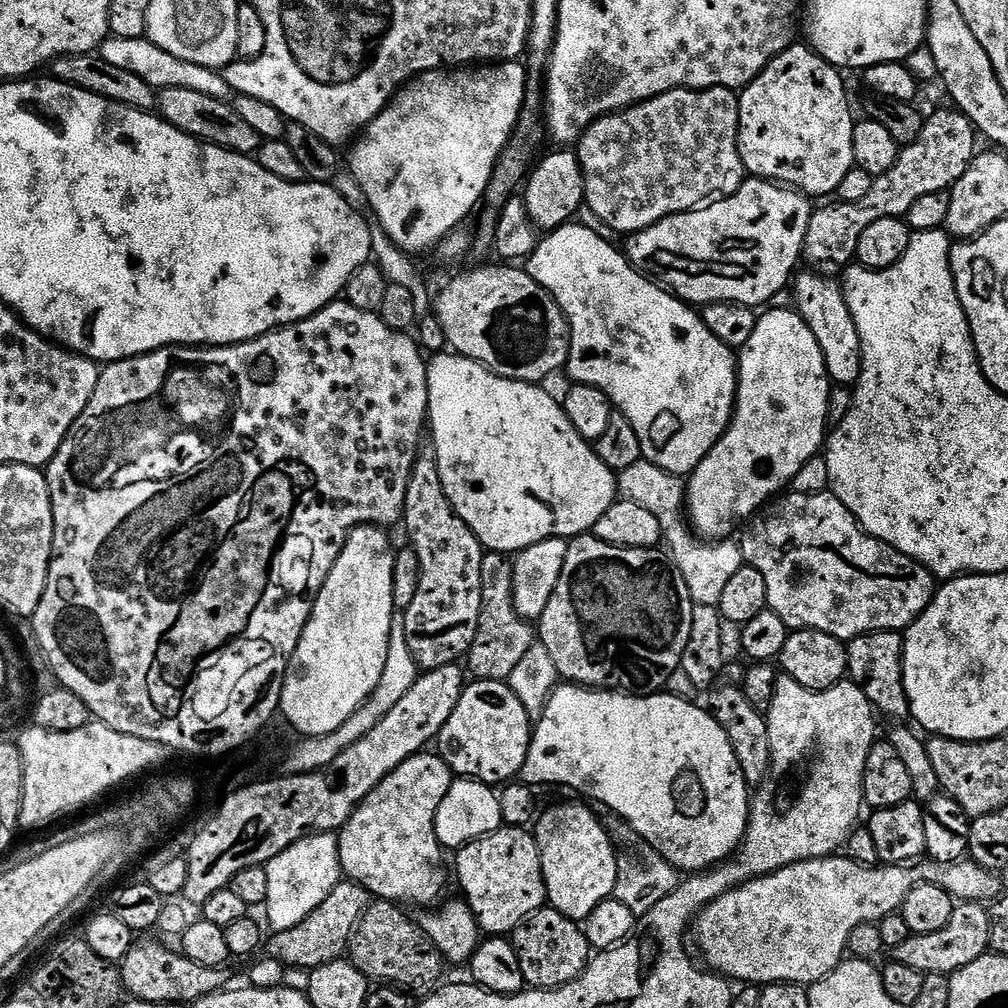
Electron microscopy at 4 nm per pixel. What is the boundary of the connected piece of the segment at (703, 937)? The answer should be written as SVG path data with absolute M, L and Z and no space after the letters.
M844 854L824 856L821 860L803 860L769 876L762 876L759 880L750 880L738 888L732 888L713 904L706 905L694 921L696 940L708 959L707 967L725 978L744 980L740 982L748 986L811 986L827 978L845 959L844 951L852 940L852 931L859 924L875 925L884 916L899 913L910 890L921 881L939 884L960 902L992 902L1001 895L1001 877L971 858L961 858L947 866L940 862L931 863L921 863L919 866L869 866L857 864Z

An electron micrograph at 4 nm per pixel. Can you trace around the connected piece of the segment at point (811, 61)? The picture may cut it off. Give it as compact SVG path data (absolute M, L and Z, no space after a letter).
M797 42L792 47L786 49L782 54L773 58L758 78L749 82L747 88L739 93L740 98L740 157L744 163L745 173L749 177L761 180L771 180L781 186L787 186L797 192L804 193L809 198L816 196L831 197L837 186L842 182L842 178L852 176L856 159L854 158L854 130L857 121L852 120L852 108L848 105L848 92L844 89L844 80L839 71L833 68L822 59L816 52L813 52L807 43Z

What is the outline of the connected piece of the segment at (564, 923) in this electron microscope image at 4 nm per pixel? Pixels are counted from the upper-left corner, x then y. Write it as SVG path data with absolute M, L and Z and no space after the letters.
M551 906L539 908L533 916L523 920L511 933L510 942L518 954L518 966L522 966L524 983L532 990L560 988L563 984L574 982L584 973L590 959L583 927Z

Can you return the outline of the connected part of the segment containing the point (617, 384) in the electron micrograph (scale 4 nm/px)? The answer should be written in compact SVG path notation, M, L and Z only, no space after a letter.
M523 199L507 200L496 223L495 255L500 255L504 262L524 262L520 260L533 251L526 263L528 276L556 299L568 318L571 346L566 373L570 380L598 389L607 401L614 402L617 411L630 418L630 426L634 426L634 434L638 434L643 459L670 474L687 477L710 454L732 422L737 407L737 353L710 334L699 311L678 296L670 300L661 295L659 283L637 271L627 255L616 249L615 243L604 241L586 226L577 222L563 224L547 233L537 248L536 236L538 229Z

